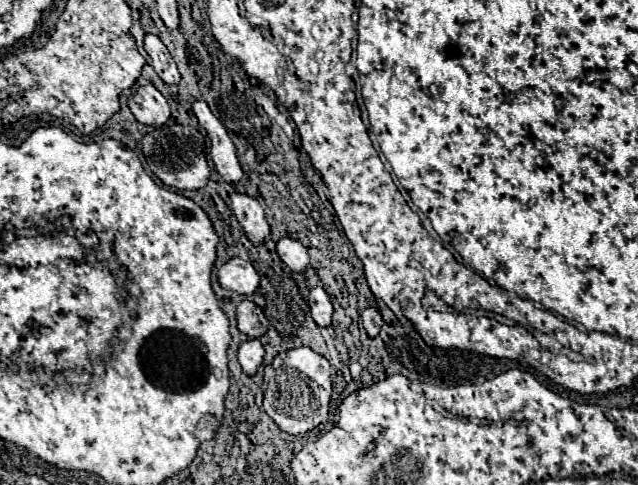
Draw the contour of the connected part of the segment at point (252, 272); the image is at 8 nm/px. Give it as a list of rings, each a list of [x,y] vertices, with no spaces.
[[[240,257],[228,259],[218,269],[218,281],[224,289],[240,293],[240,295],[252,295],[260,283],[254,265]]]

